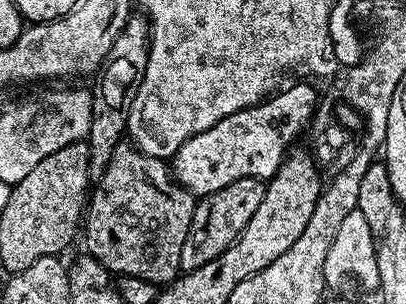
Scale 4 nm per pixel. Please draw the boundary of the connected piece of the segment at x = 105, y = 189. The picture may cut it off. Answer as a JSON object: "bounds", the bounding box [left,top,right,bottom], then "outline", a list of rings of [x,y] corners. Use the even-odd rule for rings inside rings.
{"bounds":[86,144,197,283],"outline":[[[121,144],[116,154],[113,155],[112,161],[109,163],[107,169],[99,180],[95,182],[94,188],[90,193],[90,200],[86,205],[86,229],[88,225],[88,249],[87,252],[96,261],[104,264],[104,268],[113,275],[125,277],[126,275],[134,275],[138,279],[146,279],[147,281],[155,281],[157,283],[171,283],[181,276],[182,270],[180,267],[180,260],[182,259],[182,247],[184,241],[188,238],[188,228],[192,222],[192,216],[196,210],[197,198],[184,188],[183,185],[178,184],[175,177],[172,176],[172,171],[169,162],[163,157],[151,157],[142,152],[141,149],[133,147],[131,144]]]}

